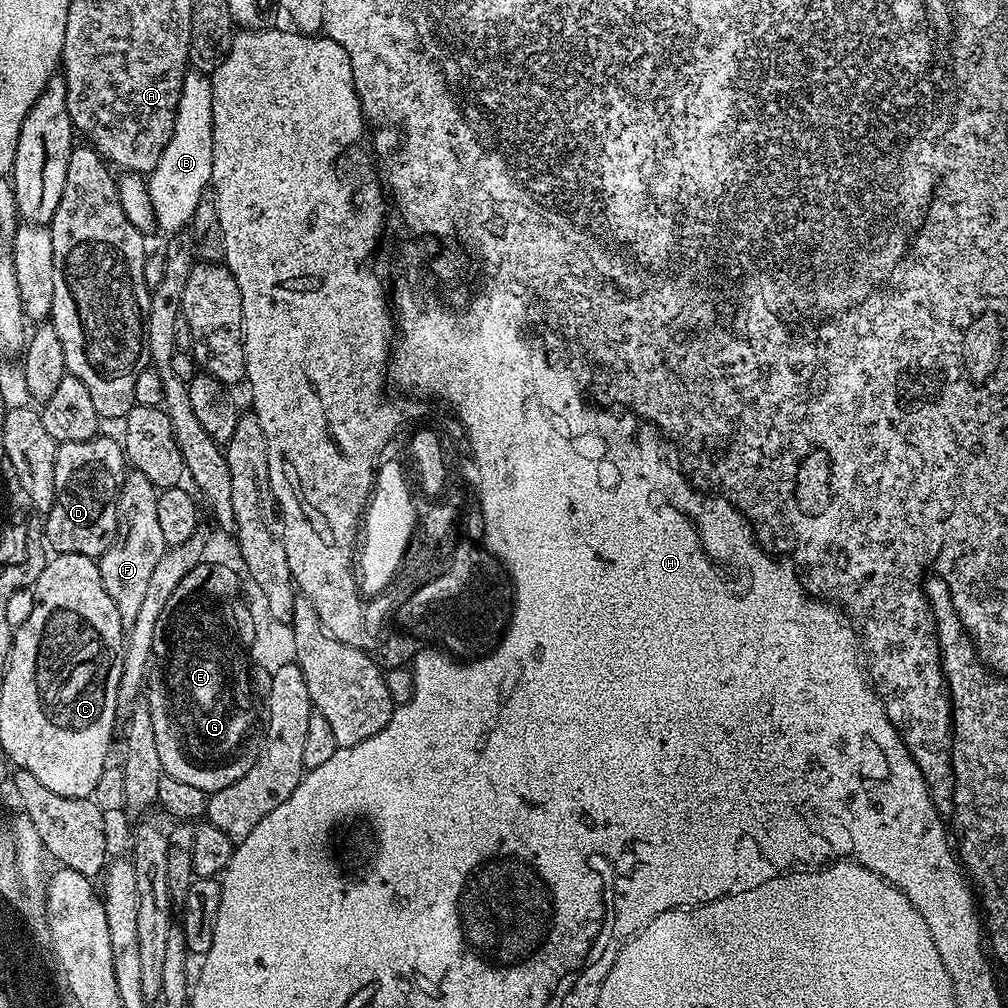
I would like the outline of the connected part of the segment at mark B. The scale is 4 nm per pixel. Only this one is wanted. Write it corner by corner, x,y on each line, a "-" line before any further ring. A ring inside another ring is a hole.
189,70
182,78
182,94
178,98
174,130
158,166
147,177
150,202
154,208
156,228
175,234
187,229
194,210
205,199
212,182
212,81
203,72

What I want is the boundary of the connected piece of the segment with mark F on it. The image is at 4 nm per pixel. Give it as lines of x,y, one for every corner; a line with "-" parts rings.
132,470
125,475
116,498
116,540
98,557
102,586
106,586
106,594
114,598
120,621
126,626
138,614
138,606
142,606
142,598
150,587
150,574
154,574
154,566
158,566
166,551
158,523
157,495
158,489
150,482
150,478
146,478
146,474

